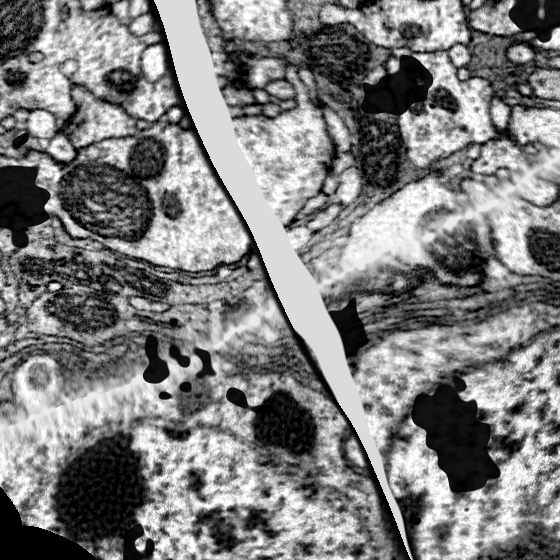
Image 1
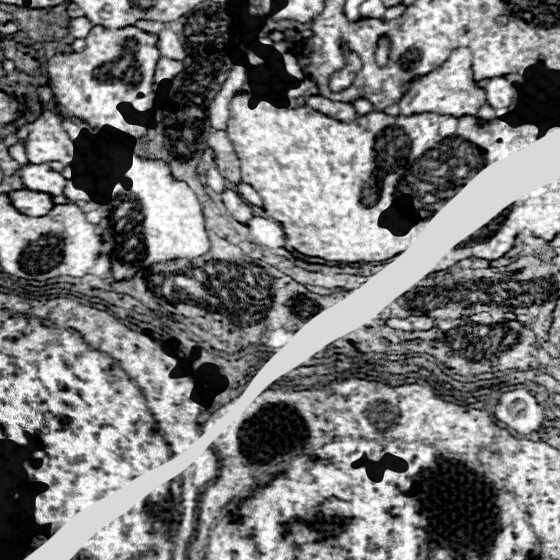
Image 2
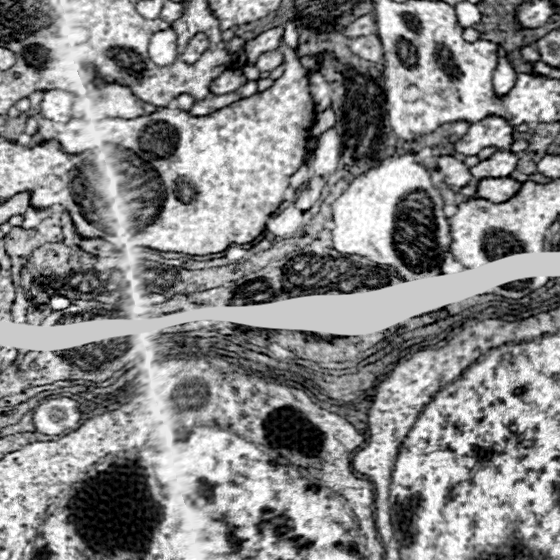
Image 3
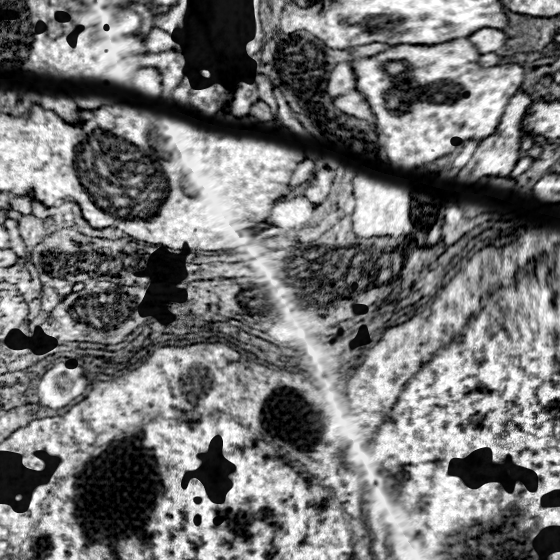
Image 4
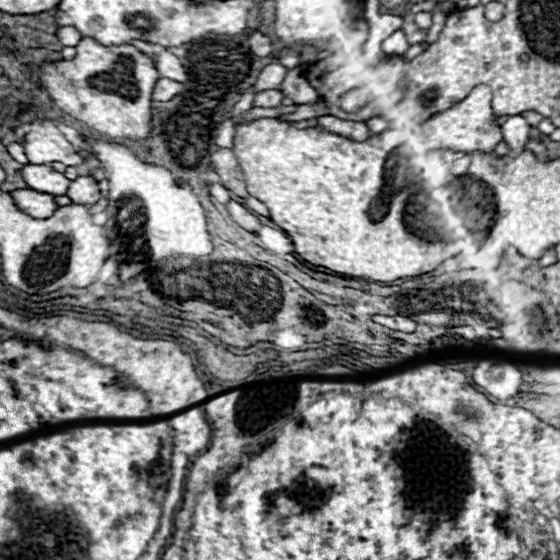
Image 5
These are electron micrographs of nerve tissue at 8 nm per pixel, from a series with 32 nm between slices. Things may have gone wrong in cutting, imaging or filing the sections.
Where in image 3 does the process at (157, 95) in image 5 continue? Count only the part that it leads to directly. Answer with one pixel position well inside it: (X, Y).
(371, 47)

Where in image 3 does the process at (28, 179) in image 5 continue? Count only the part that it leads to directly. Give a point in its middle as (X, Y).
(502, 165)

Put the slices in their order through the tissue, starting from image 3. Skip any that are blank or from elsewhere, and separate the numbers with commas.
3, 1, 4, 2, 5

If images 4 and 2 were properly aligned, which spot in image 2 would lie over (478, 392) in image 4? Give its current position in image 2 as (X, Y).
(64, 393)

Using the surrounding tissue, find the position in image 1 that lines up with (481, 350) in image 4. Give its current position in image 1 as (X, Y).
(527, 370)

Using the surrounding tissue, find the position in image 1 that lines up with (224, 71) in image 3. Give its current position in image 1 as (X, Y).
(226, 83)

